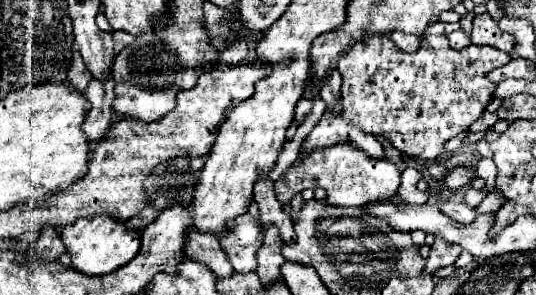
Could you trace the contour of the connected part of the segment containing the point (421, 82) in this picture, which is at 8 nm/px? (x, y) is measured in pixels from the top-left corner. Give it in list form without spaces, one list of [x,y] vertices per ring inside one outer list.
[[[364,36],[338,60],[338,70],[342,74],[342,106],[336,116],[332,108],[326,108],[322,120],[314,126],[308,138],[302,144],[302,154],[308,154],[316,148],[326,148],[332,144],[348,140],[349,126],[356,126],[366,134],[384,136],[394,148],[408,156],[418,156],[422,160],[434,160],[442,154],[442,146],[456,134],[470,128],[474,120],[482,116],[486,104],[492,100],[496,82],[488,80],[488,72],[500,68],[512,60],[510,54],[492,48],[492,46],[468,46],[464,50],[454,50],[448,46],[448,38],[442,36],[424,36],[416,52],[402,52],[390,36]]]

